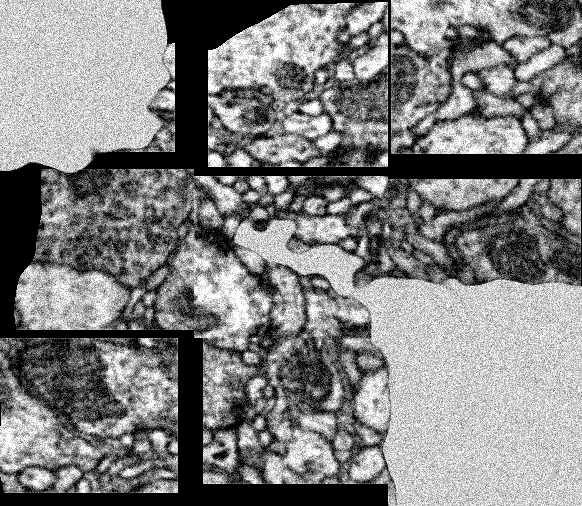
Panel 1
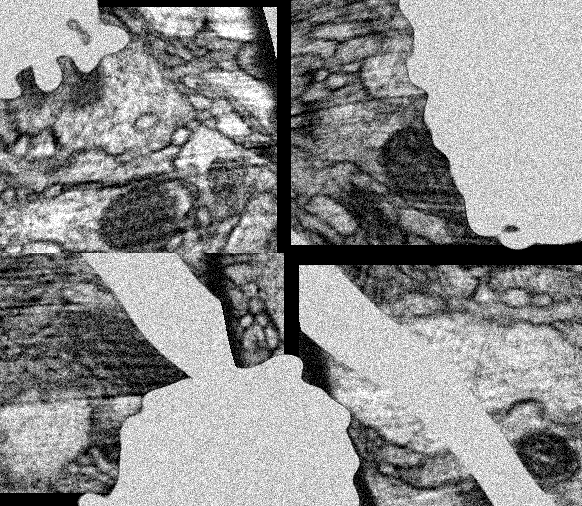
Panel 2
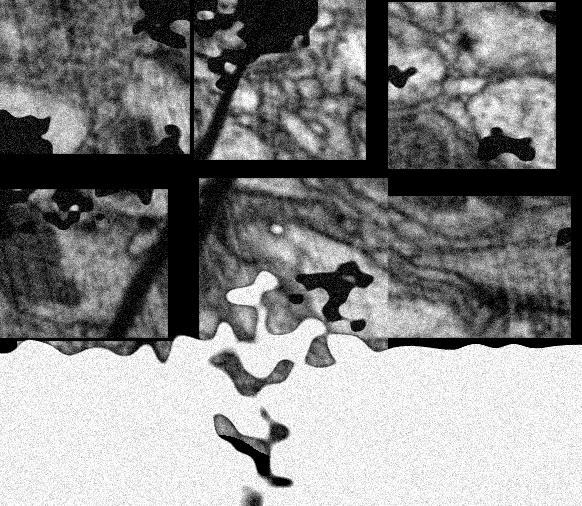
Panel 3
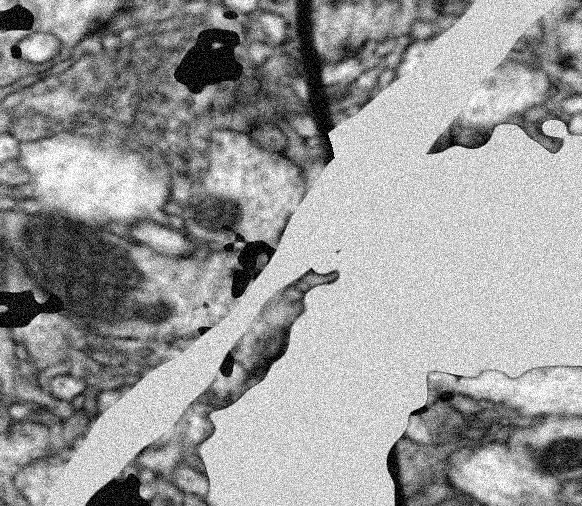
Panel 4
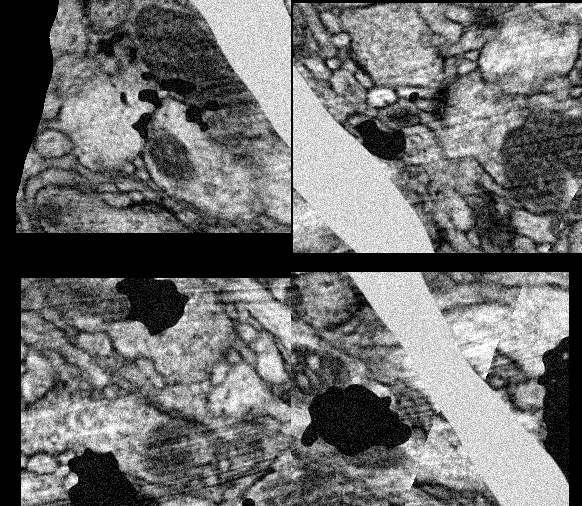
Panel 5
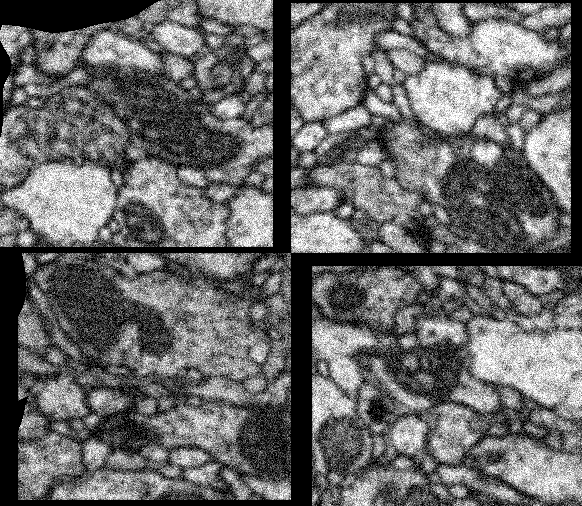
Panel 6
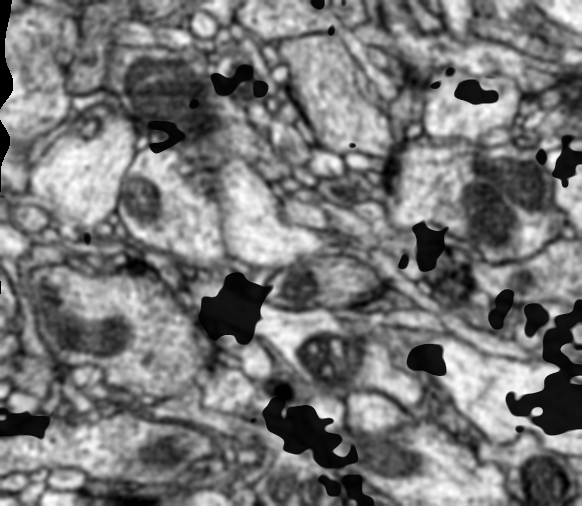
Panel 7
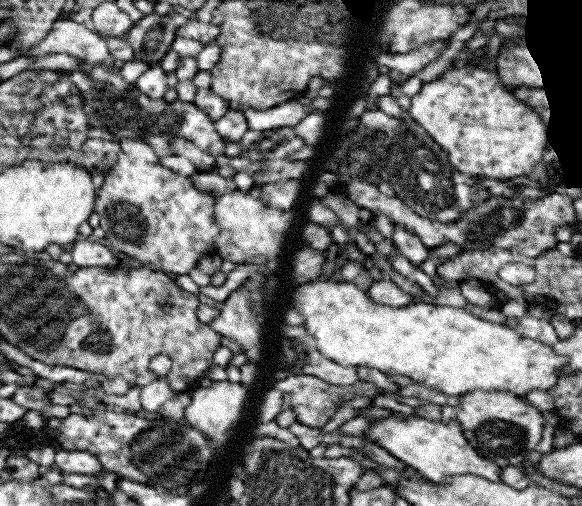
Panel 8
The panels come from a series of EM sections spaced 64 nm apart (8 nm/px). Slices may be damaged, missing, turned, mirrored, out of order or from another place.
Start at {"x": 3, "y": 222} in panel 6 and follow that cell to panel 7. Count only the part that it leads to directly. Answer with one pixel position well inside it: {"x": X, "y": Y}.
{"x": 33, "y": 220}

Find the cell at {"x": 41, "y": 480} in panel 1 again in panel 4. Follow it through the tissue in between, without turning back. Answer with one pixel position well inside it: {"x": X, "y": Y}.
{"x": 64, "y": 388}

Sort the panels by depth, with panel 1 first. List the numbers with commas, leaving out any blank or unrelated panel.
1, 3, 4, 8, 6, 2, 5, 7

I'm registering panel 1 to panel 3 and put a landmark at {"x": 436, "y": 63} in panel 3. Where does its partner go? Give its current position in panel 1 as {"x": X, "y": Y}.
{"x": 515, "y": 127}

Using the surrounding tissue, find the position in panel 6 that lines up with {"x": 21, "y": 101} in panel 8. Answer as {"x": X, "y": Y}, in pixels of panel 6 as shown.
{"x": 71, "y": 113}

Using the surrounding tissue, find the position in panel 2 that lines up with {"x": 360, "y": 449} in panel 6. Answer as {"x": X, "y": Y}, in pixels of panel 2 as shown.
{"x": 252, "y": 182}

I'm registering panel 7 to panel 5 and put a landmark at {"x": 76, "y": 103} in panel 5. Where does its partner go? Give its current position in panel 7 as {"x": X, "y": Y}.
{"x": 47, "y": 173}

